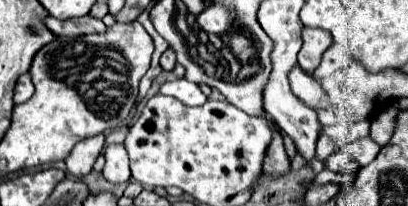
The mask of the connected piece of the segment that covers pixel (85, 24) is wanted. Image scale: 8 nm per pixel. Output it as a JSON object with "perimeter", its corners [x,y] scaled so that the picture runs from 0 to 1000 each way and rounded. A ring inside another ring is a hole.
{"perimeter":[[[199,78],[199,87],[164,87],[159,107],[140,97],[140,87],[115,87],[110,117],[120,126],[120,146],[140,175],[203,175],[218,155],[257,155],[257,117],[243,87],[228,78]]]}

